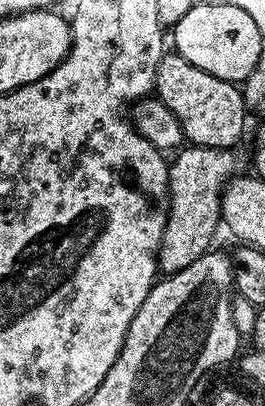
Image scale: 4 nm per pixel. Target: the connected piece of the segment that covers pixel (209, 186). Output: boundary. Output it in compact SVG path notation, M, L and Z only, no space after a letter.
M185 146L172 157L169 164L167 185L169 194L167 197L167 215L163 238L157 251L157 266L165 276L175 274L185 267L191 266L195 258L199 258L204 252L210 251L213 235L217 232L217 224L222 223L221 218L221 194L225 191L225 185L242 171L240 151L232 148L199 148Z

